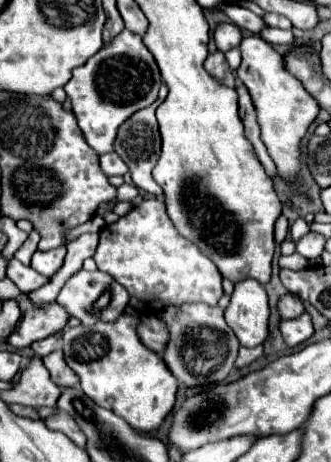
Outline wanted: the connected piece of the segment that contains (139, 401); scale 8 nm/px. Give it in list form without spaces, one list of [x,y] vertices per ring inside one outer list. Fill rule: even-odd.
[[[121,315],[113,323],[95,323],[91,327],[77,325],[77,327],[67,327],[63,331],[63,353],[67,365],[79,375],[79,387],[85,391],[87,397],[91,397],[99,407],[111,409],[115,415],[123,417],[135,431],[139,433],[151,433],[157,431],[165,417],[173,411],[175,407],[175,397],[177,397],[177,379],[171,375],[171,371],[165,367],[163,357],[149,351],[139,339],[137,339],[137,323],[139,317],[129,317]]]

